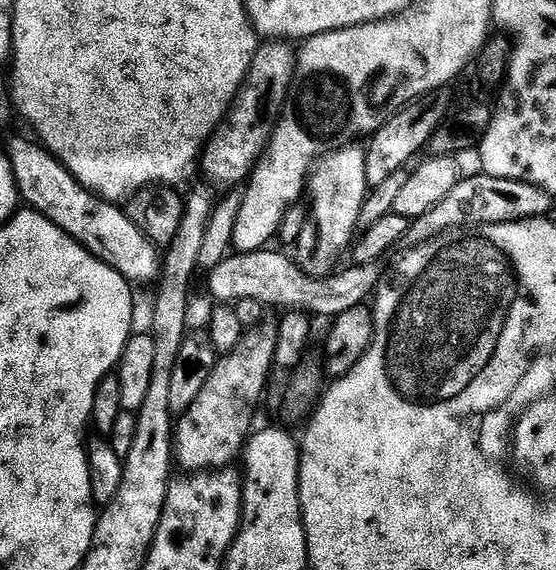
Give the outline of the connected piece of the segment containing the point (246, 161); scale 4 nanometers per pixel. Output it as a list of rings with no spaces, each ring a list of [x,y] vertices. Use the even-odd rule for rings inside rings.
[[[260,43],[259,49],[255,51],[256,61],[252,64],[247,79],[243,81],[225,122],[211,133],[211,139],[207,141],[201,153],[203,176],[209,183],[216,184],[217,187],[223,188],[222,190],[231,190],[242,185],[255,171],[259,157],[266,153],[271,142],[275,123],[287,102],[287,93],[291,91],[296,55],[296,49],[290,43]]]

